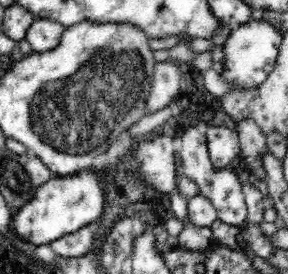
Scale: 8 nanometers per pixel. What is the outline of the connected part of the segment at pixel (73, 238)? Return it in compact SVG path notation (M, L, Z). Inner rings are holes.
M92 222L49 243L50 251L60 257L84 256L92 246L94 232L98 232L98 222Z

